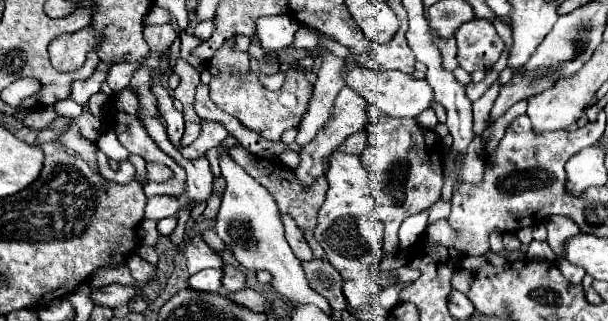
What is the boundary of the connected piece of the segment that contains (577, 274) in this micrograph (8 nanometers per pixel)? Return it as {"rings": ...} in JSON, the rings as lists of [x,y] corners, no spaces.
{"rings":[[[564,259],[558,261],[558,269],[560,269],[560,273],[564,275],[564,279],[566,279],[568,283],[572,283],[572,285],[580,285],[582,279],[584,279],[584,275],[586,275],[584,269],[580,269],[580,267],[564,261]]]}

